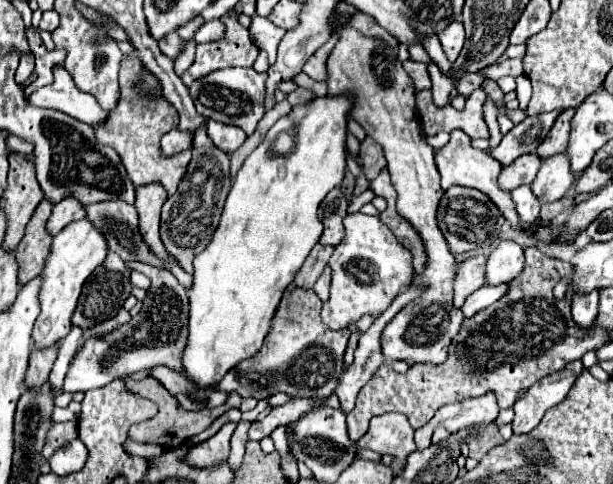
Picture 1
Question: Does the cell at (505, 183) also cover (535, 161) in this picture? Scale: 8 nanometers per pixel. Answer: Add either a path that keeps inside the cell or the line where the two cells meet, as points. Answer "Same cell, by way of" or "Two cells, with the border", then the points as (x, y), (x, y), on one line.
Same cell, by way of (522, 169)

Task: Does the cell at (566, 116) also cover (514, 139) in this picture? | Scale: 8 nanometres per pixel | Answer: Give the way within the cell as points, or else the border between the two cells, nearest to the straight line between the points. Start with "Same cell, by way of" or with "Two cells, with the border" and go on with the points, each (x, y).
Two cells, with the border (536, 152), (536, 149), (548, 136), (550, 129), (554, 126), (561, 112)

